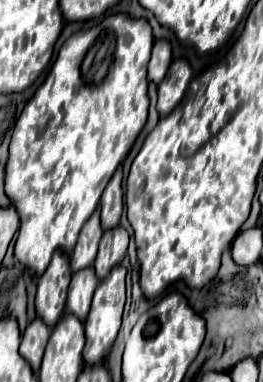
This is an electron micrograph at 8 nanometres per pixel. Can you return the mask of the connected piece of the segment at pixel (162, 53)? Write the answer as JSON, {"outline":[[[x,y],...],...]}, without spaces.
{"outline":[[[156,40],[154,48],[152,48],[152,58],[148,64],[148,78],[158,84],[164,78],[170,62],[172,62],[170,42],[168,40]]]}

